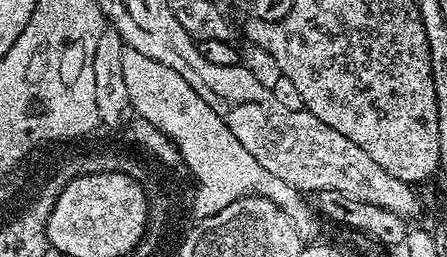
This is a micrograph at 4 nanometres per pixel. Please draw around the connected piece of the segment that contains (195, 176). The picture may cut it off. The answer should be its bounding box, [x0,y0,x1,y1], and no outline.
[122,47,284,218]

